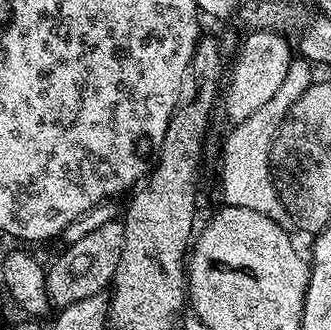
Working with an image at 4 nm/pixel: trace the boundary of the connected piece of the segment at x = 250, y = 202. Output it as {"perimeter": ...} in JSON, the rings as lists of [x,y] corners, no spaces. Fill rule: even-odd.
{"perimeter":[[[298,56],[293,59],[288,68],[288,76],[284,76],[280,88],[276,88],[273,96],[266,101],[261,108],[256,108],[256,112],[252,112],[252,116],[248,116],[248,120],[231,125],[229,128],[230,135],[226,138],[226,143],[222,146],[222,202],[228,206],[236,208],[248,208],[255,210],[261,214],[266,214],[274,222],[283,224],[290,222],[290,213],[284,208],[284,204],[278,198],[278,193],[274,187],[274,176],[270,172],[270,145],[276,136],[276,132],[280,128],[280,124],[286,119],[286,113],[292,108],[292,104],[296,100],[300,100],[300,96],[304,96],[304,92],[308,92],[308,88],[315,81],[315,67],[307,62],[305,58]]]}

